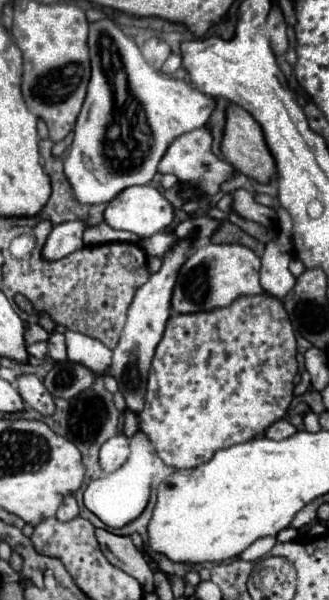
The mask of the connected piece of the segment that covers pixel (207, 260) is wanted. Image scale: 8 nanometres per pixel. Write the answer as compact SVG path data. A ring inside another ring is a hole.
M207 244L191 250L193 254L185 260L179 270L173 296L171 310L179 314L189 314L197 310L213 310L221 306L229 306L233 298L241 294L263 294L259 284L259 258L241 244Z

